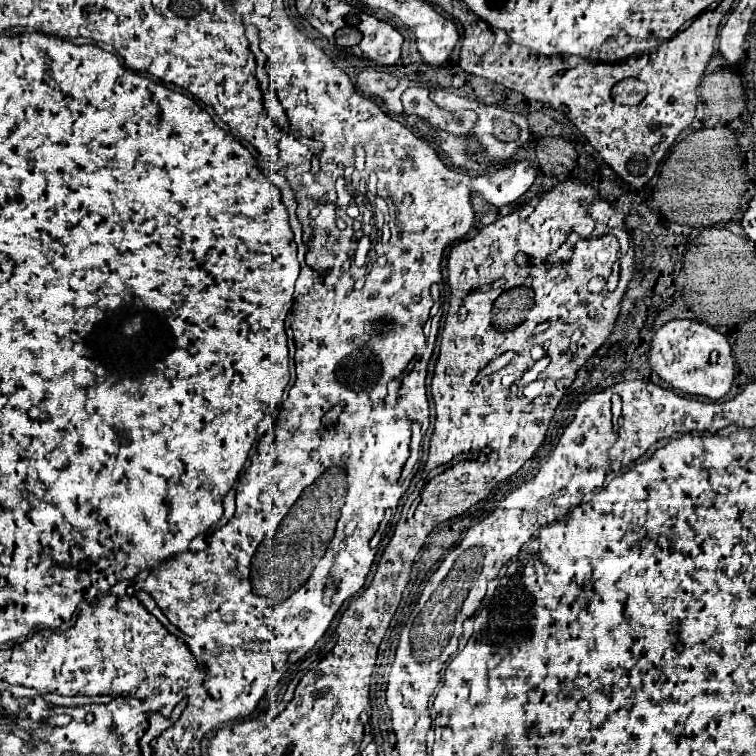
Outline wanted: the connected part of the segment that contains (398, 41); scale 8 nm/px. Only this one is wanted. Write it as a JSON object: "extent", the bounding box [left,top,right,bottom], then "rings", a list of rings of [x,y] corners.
{"extent":[357,16,403,66],"rings":[[[367,16],[367,20],[359,24],[359,30],[363,34],[361,42],[357,44],[359,58],[371,60],[379,66],[393,66],[399,60],[403,36],[395,28],[373,16]]]}

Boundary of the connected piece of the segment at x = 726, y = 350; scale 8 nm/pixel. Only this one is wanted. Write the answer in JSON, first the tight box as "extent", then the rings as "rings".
{"extent":[649,320,733,400],"rings":[[[669,320],[651,338],[649,348],[651,370],[671,384],[675,390],[695,396],[705,396],[709,400],[721,400],[733,382],[733,356],[727,338],[715,328],[701,324],[697,320]]]}

